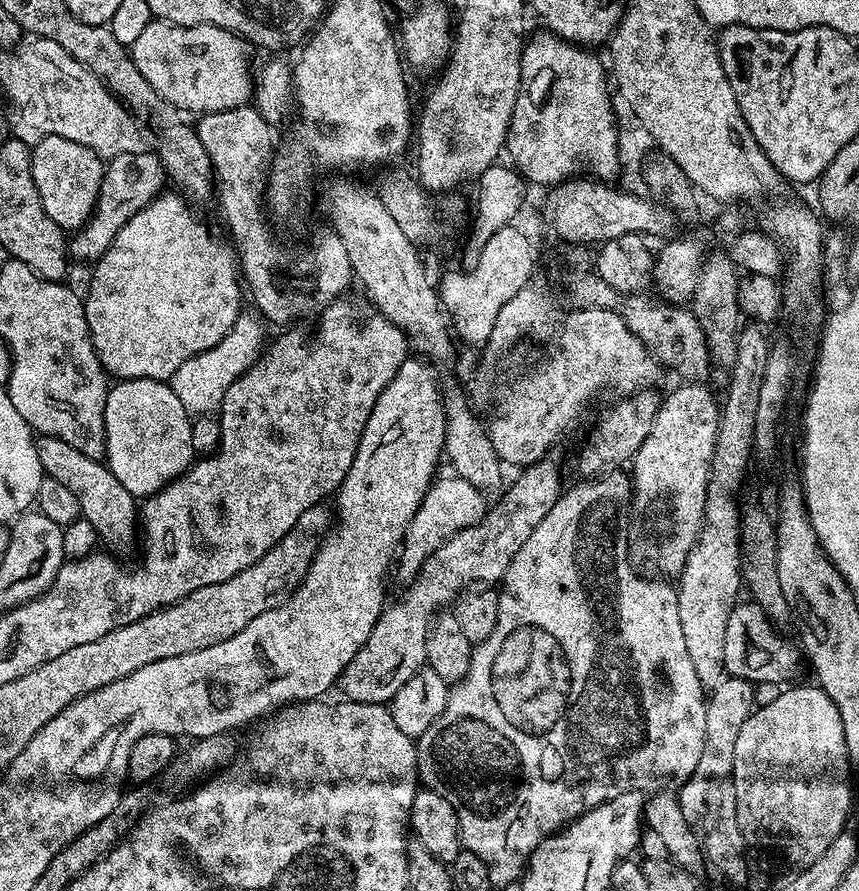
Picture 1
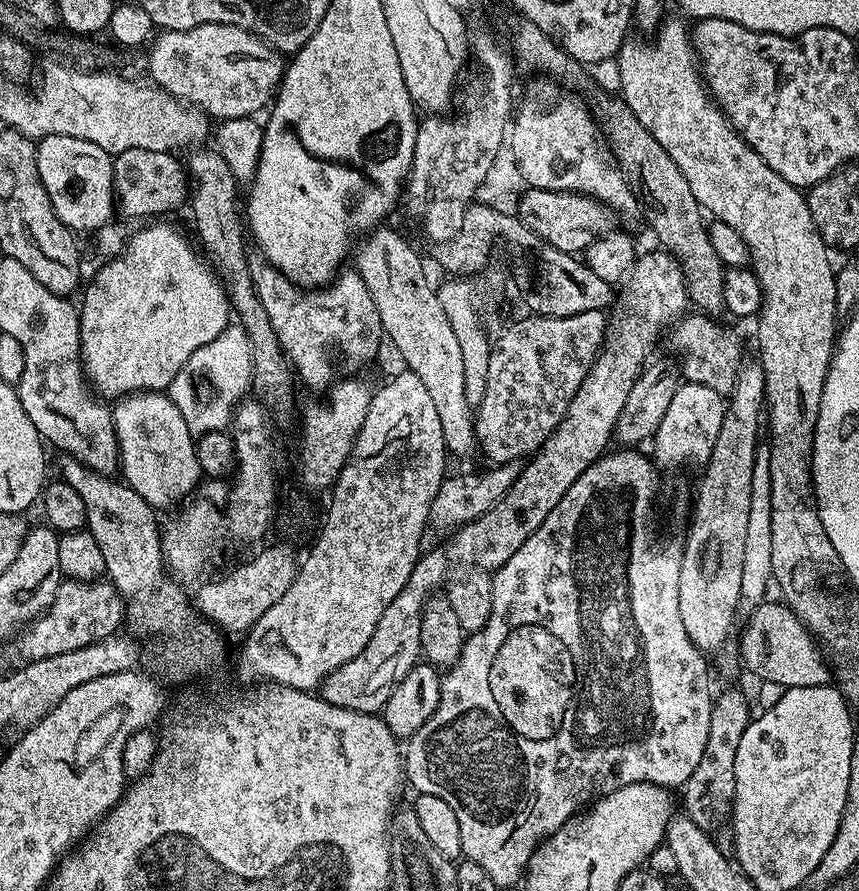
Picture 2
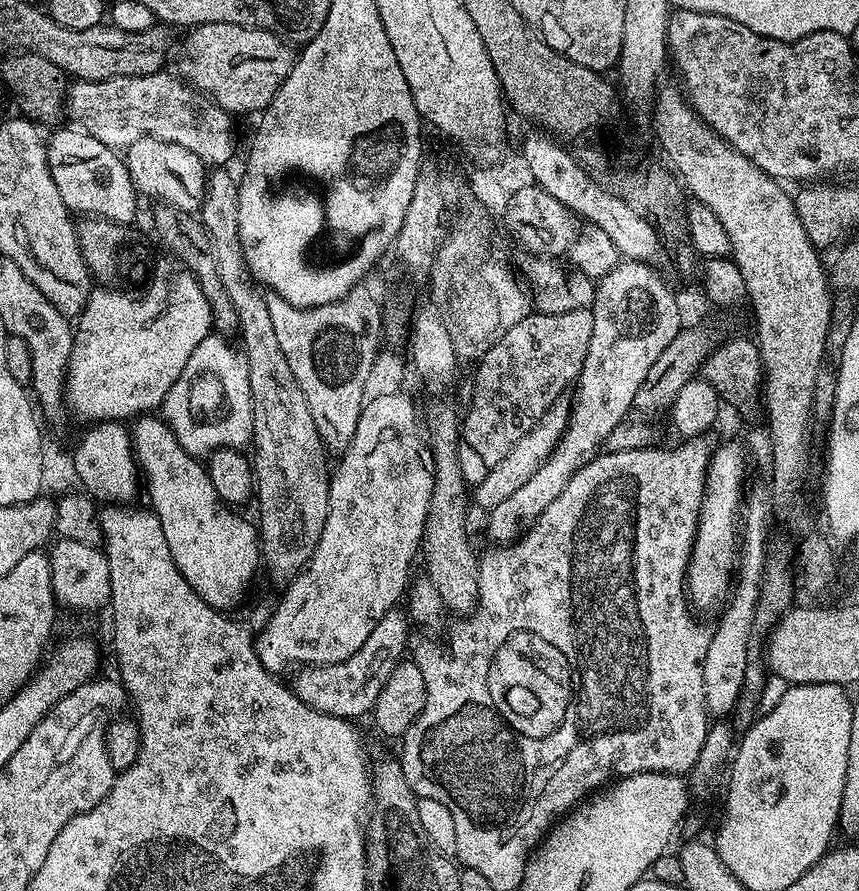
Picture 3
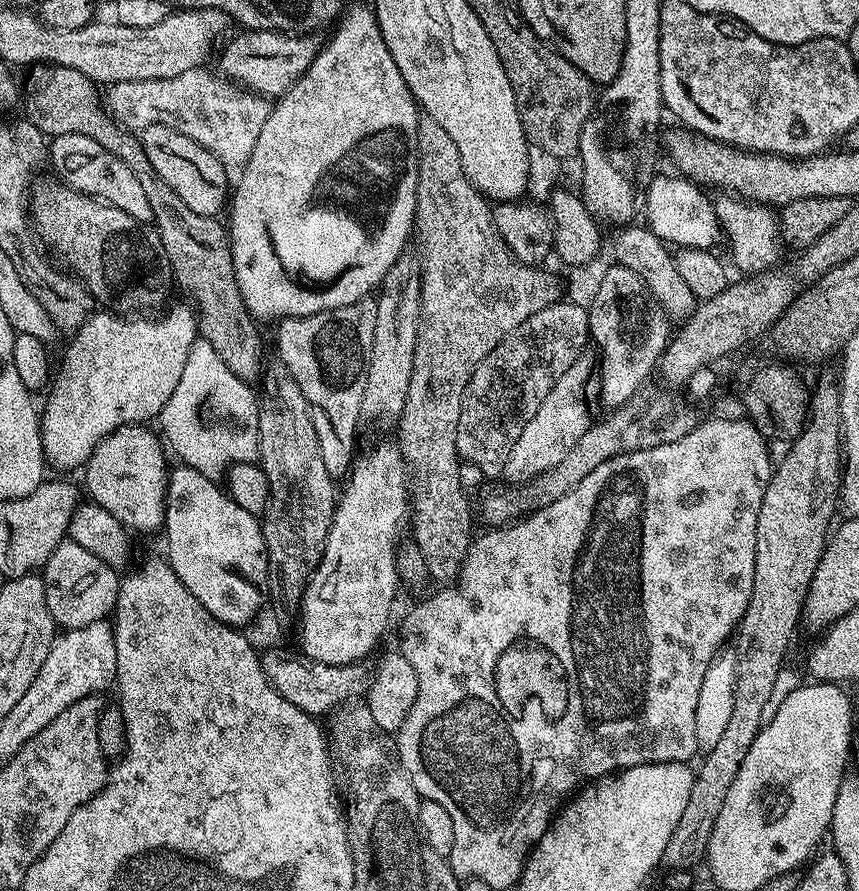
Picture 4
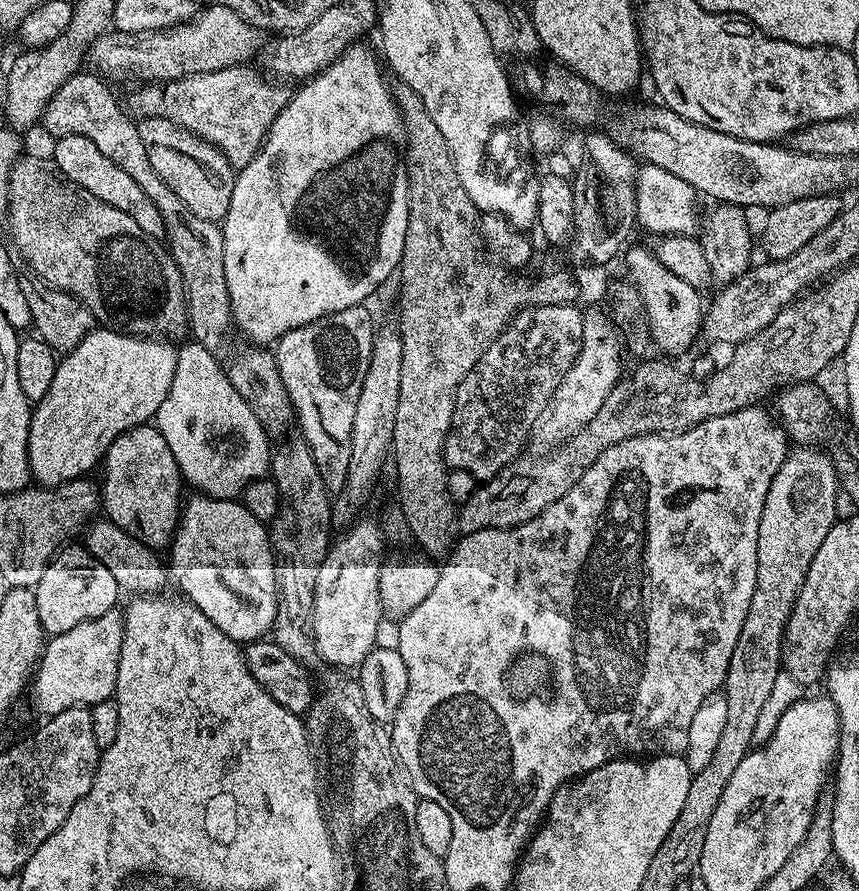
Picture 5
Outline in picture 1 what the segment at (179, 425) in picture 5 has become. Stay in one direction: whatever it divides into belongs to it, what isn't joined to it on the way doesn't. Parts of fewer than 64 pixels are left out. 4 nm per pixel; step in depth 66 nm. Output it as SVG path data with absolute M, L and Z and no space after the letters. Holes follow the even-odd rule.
M236 320L230 334L226 334L226 338L218 342L218 346L182 362L182 366L178 366L173 374L170 385L189 414L199 417L219 413L222 398L226 398L226 390L230 390L233 382L259 358L262 349L257 344L244 344L244 338L236 338L238 330L240 328Z

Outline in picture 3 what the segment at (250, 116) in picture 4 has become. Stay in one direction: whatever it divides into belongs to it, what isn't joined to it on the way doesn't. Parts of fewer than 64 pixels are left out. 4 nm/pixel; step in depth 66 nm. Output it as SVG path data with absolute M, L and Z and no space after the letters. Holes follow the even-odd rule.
M161 70L149 76L119 76L105 80L76 80L67 89L66 112L72 115L71 123L89 132L107 148L127 150L138 138L153 136L162 142L174 142L186 146L208 166L224 166L232 156L232 120L226 110L219 108L202 92L197 92L191 84L180 79L171 71Z

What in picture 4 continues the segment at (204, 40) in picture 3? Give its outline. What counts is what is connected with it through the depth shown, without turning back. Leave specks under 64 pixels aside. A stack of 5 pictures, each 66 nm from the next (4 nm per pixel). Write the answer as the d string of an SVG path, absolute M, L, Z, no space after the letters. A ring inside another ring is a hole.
M255 30L241 31L241 36L229 39L223 45L224 53L220 56L219 71L227 79L243 86L247 91L255 92L257 96L265 98L279 98L296 83L296 79L314 62L317 52L320 51L321 41L315 40L312 34L289 34L287 32L257 32Z

